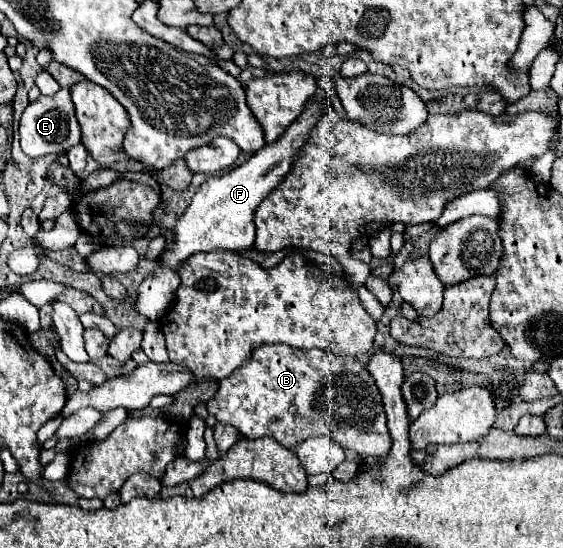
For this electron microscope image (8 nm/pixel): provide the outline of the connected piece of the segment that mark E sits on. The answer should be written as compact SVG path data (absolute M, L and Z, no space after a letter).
M61 89L55 97L41 95L35 103L29 103L21 117L19 135L21 135L21 149L29 157L43 157L49 153L65 153L71 147L79 145L81 129L79 129L77 117L75 117L75 109L71 105L69 89Z

